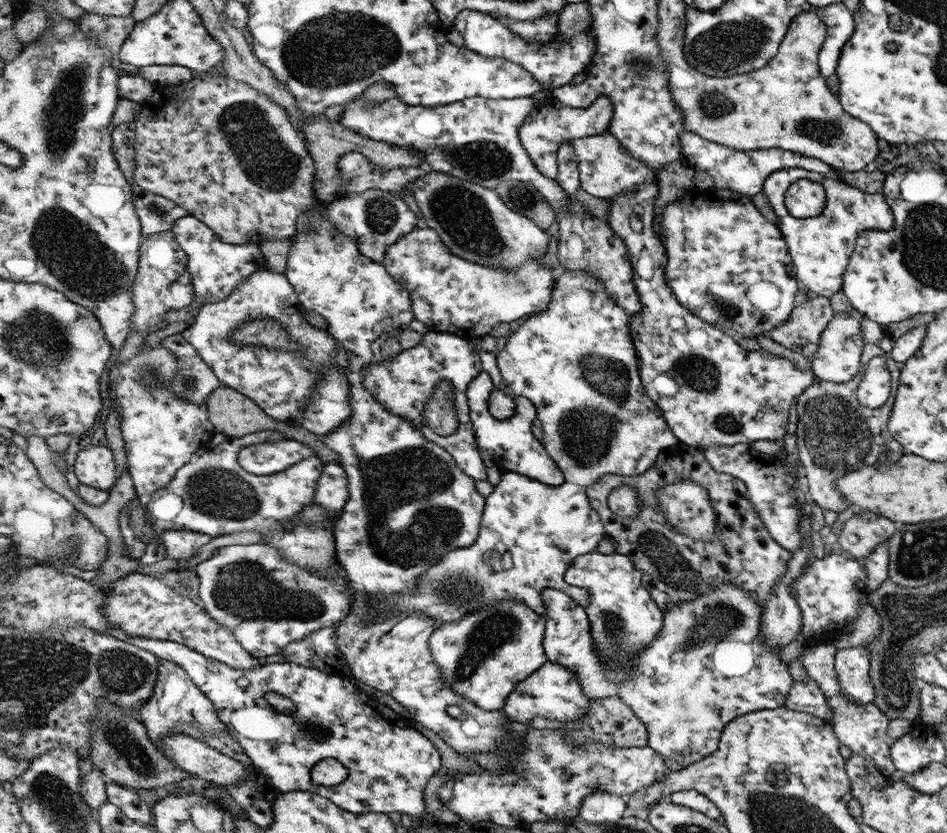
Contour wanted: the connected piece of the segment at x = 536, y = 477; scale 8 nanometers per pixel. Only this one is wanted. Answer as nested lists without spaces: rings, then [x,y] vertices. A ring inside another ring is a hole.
[[[486,371],[481,372],[468,388],[471,421],[475,427],[478,446],[489,452],[494,466],[499,468],[500,472],[517,472],[523,479],[531,478],[534,481],[542,481],[544,484],[552,486],[562,484],[564,482],[563,472],[547,453],[543,442],[536,439],[532,433],[532,422],[537,418],[536,407],[532,405],[532,400],[518,396],[514,416],[508,420],[498,420],[488,412],[488,400],[490,400],[490,395],[494,389],[492,379]]]

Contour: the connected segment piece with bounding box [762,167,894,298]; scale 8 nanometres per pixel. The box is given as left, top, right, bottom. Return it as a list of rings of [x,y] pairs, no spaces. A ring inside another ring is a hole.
[[[788,167],[769,174],[764,181],[762,194],[766,196],[770,208],[778,217],[779,228],[785,237],[790,248],[790,253],[798,273],[801,290],[808,290],[811,294],[831,298],[836,292],[842,290],[843,276],[847,271],[847,264],[850,262],[852,251],[855,250],[856,241],[862,231],[890,230],[894,226],[894,215],[891,206],[886,202],[880,192],[868,194],[863,189],[846,184],[844,181],[837,181],[827,177],[824,173],[810,171],[804,168]],[[801,178],[807,178],[817,182],[824,187],[826,193],[826,204],[824,210],[818,215],[810,218],[796,218],[792,216],[785,205],[785,194],[791,184]]]

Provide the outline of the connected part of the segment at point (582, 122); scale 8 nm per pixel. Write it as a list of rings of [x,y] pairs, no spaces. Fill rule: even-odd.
[[[552,97],[542,104],[536,103],[536,112],[530,112],[527,117],[528,124],[524,124],[524,132],[520,136],[524,136],[524,144],[528,144],[528,152],[532,152],[531,159],[544,176],[558,180],[559,148],[573,138],[584,138],[606,132],[614,118],[614,105],[608,97],[600,97],[588,108],[570,108]]]

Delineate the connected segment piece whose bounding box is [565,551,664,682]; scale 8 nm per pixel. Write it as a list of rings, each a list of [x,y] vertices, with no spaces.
[[[597,551],[576,556],[566,572],[568,584],[586,589],[589,602],[585,605],[591,621],[591,637],[595,648],[607,656],[607,679],[610,682],[627,680],[625,671],[633,652],[643,650],[654,642],[663,630],[663,610],[658,608],[648,590],[642,585],[642,571],[638,570],[631,557],[617,553],[609,556]]]

